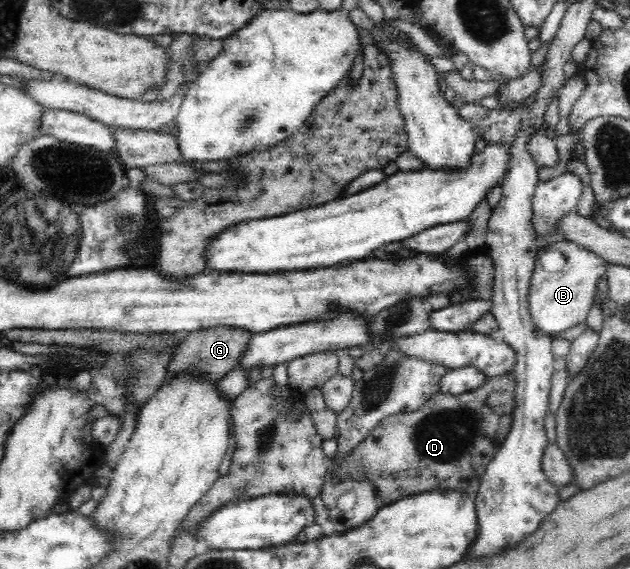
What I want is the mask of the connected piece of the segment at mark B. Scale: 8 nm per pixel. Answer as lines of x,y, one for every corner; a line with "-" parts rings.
569,240
560,241
557,243
548,244
548,249
554,249
554,251
560,251
564,253
566,257
566,266
562,271
557,273
540,273
540,261
536,259
534,272
531,278
531,284
529,287
529,308
532,314
532,319
536,324
536,327
540,332
544,332
548,336
552,337
555,333
564,332
566,329
586,322
586,317
592,309
592,305
595,303
597,283
600,278
606,278
608,273
608,267
610,264
604,261
602,257
588,251
585,247
582,247

